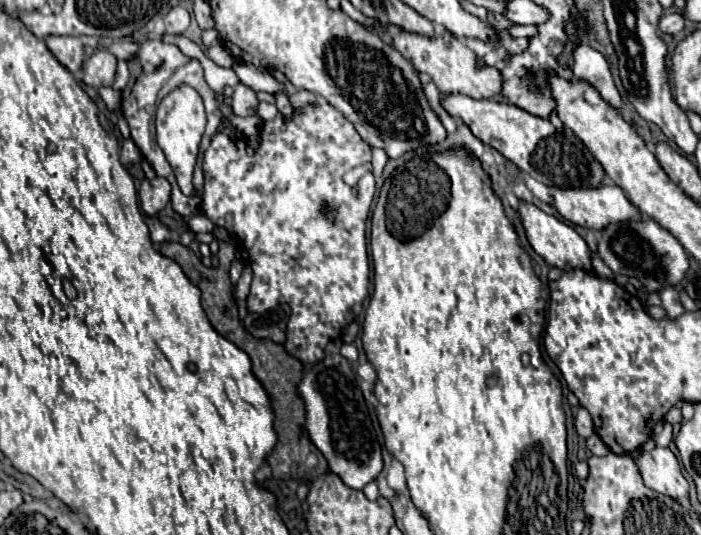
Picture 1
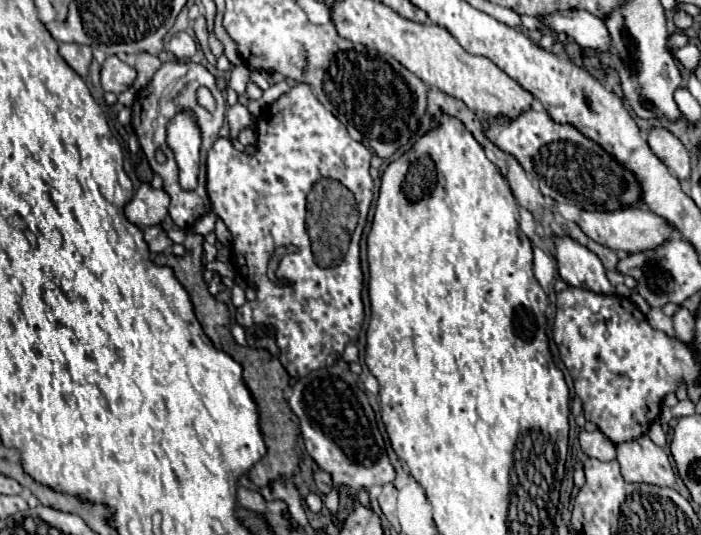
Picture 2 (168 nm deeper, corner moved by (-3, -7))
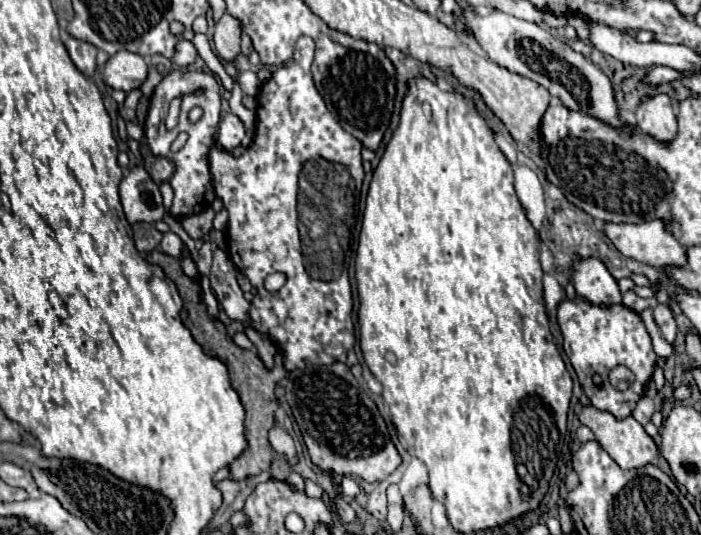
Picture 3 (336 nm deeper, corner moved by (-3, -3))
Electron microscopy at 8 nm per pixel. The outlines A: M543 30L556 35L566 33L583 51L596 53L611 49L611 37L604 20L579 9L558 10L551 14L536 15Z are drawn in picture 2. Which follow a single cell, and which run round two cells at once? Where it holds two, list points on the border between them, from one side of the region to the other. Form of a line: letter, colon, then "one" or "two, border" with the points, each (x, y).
A: one

